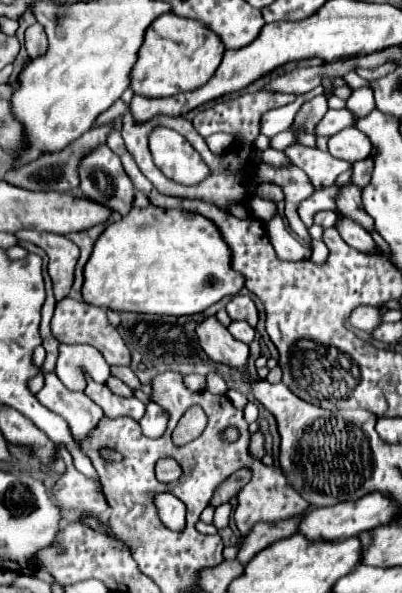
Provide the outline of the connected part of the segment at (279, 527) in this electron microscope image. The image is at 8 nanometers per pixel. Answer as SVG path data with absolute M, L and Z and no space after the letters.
M298 518L280 520L280 522L274 522L274 524L260 522L258 526L254 526L250 530L248 536L244 536L244 540L242 540L240 548L238 548L236 560L242 562L242 564L248 564L262 548L270 546L276 540L292 536L296 532L296 528L298 528Z

